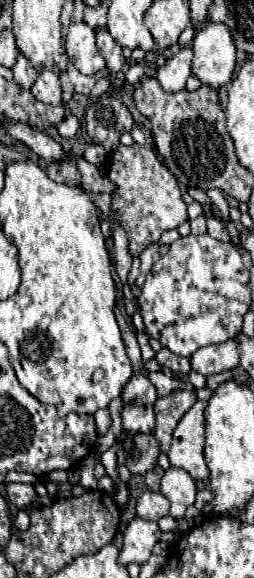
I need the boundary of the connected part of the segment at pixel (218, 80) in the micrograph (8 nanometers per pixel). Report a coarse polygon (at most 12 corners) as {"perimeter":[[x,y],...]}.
{"perimeter":[[223,22],[193,40],[193,74],[227,84],[237,48]]}

